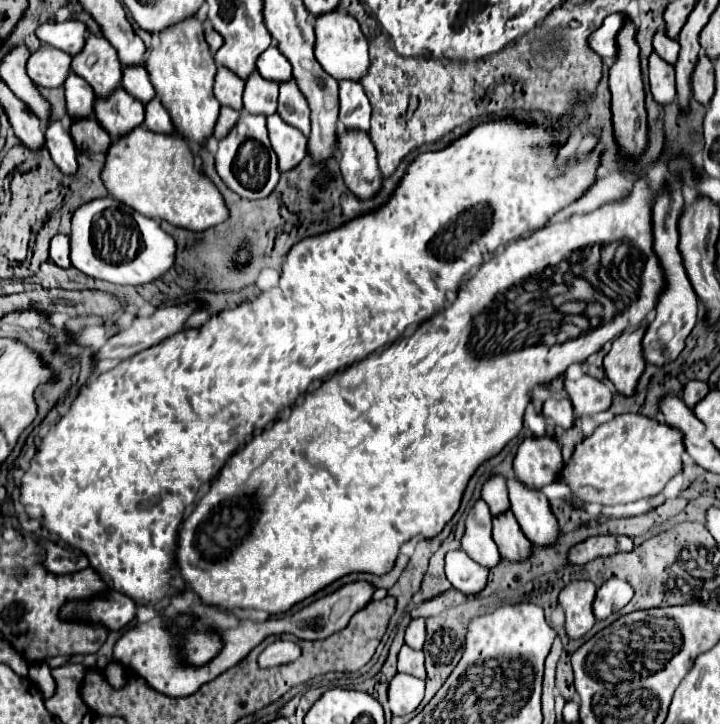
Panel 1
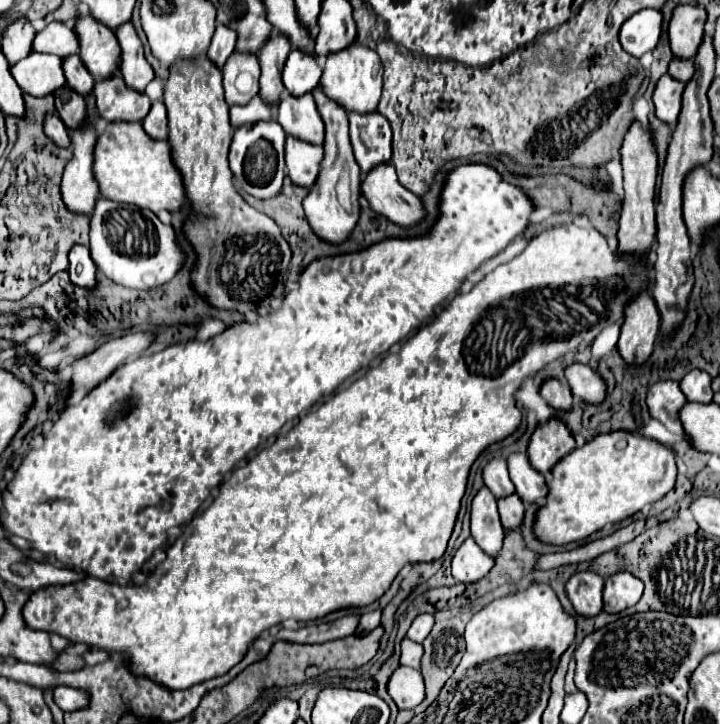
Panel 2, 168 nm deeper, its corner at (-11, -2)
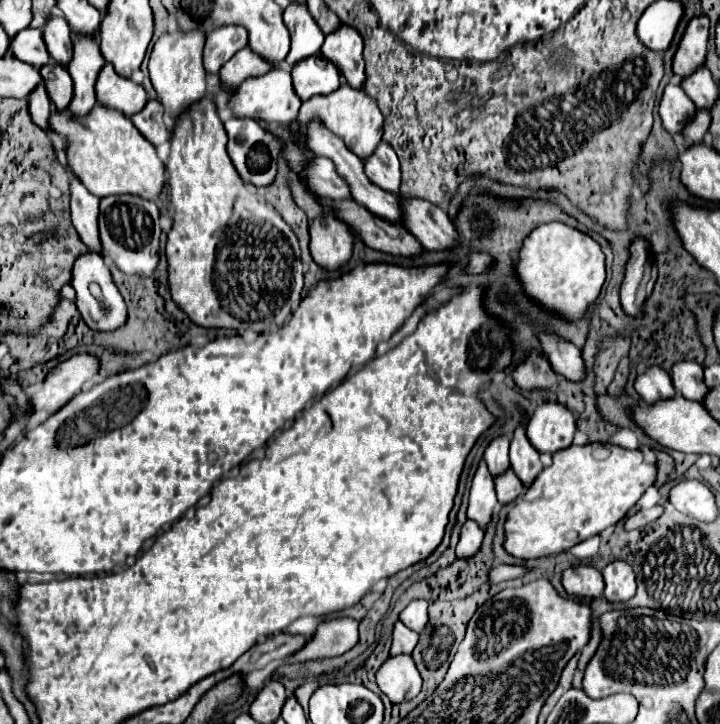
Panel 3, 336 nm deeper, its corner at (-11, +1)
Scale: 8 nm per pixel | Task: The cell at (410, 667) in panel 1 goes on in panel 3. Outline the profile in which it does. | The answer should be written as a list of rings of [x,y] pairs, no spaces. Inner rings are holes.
[[[397,622],[397,624],[395,624],[395,630],[393,630],[391,656],[411,654],[413,648],[417,646],[417,640],[419,640],[419,634],[415,634],[415,632],[411,632],[409,628],[405,628],[403,622]]]

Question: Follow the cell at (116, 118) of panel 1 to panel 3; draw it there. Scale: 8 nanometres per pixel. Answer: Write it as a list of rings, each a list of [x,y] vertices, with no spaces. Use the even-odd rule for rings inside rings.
[[[105,64],[103,70],[99,72],[95,92],[97,102],[101,106],[119,110],[125,116],[137,114],[147,104],[147,94],[143,86],[131,82],[129,78],[119,76],[111,64]]]

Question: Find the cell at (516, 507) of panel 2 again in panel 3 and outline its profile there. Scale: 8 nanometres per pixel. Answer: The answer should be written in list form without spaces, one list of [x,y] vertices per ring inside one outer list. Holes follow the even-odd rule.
[[[507,470],[503,476],[495,478],[495,490],[497,490],[499,504],[509,504],[521,494],[523,484],[511,470]]]

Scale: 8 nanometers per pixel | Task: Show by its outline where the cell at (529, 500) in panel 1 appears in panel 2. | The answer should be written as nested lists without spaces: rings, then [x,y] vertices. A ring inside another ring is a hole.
[[[511,453],[507,457],[507,467],[509,467],[511,481],[515,485],[515,491],[525,503],[541,501],[547,497],[545,477],[531,467],[525,453]]]

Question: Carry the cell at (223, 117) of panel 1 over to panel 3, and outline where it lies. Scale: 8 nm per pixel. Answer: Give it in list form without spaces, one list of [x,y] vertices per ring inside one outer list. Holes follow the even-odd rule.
[[[273,68],[271,72],[267,72],[267,76],[247,80],[247,84],[243,84],[243,88],[239,88],[235,96],[231,96],[227,108],[235,118],[251,116],[267,122],[269,126],[279,126],[279,124],[287,124],[287,120],[295,120],[301,108],[301,100],[299,96],[295,96],[295,90],[291,88],[291,74],[283,68]]]

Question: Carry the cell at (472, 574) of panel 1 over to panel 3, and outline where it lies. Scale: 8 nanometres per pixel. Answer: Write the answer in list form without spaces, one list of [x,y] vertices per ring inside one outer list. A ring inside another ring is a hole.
[[[467,520],[461,528],[461,538],[457,544],[457,558],[461,560],[469,560],[473,558],[483,544],[483,530],[479,530],[479,526],[473,520]]]

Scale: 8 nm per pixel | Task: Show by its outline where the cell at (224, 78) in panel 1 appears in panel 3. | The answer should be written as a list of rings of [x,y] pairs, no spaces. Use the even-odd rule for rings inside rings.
[[[249,46],[239,50],[223,68],[221,68],[221,88],[227,94],[233,94],[241,82],[245,82],[247,78],[255,78],[255,76],[263,76],[271,70],[271,64],[267,64],[267,60],[263,60],[261,56],[257,56]]]

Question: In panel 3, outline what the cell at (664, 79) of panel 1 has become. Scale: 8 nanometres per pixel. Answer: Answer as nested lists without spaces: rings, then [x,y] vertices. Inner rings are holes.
[[[669,82],[663,90],[661,102],[659,102],[659,116],[661,124],[669,134],[679,134],[685,126],[685,122],[695,114],[695,104],[691,98],[683,92],[683,88],[675,82]]]

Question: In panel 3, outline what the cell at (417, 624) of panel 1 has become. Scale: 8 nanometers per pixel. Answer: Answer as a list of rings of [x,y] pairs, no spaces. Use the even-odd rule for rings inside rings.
[[[415,600],[401,612],[401,622],[413,632],[421,632],[427,626],[427,602]]]

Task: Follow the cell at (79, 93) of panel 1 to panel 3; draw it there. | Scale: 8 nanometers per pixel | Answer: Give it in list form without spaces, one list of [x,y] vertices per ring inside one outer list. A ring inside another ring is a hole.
[[[53,14],[45,28],[43,28],[43,38],[47,40],[47,50],[51,54],[51,58],[61,64],[61,66],[69,66],[71,58],[73,58],[73,40],[71,40],[71,30],[69,24],[63,20],[61,14]]]

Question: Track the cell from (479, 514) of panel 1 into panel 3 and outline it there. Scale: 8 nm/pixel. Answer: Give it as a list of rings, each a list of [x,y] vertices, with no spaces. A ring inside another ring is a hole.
[[[481,460],[481,464],[479,464],[475,476],[473,476],[473,484],[471,484],[471,492],[469,492],[467,518],[475,520],[479,524],[479,528],[485,530],[491,522],[495,504],[497,504],[495,484],[493,484],[491,474],[487,472],[487,466]]]

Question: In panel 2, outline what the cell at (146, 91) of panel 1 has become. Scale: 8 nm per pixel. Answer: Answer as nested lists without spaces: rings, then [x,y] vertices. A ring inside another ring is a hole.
[[[131,21],[123,23],[117,31],[115,31],[117,39],[119,39],[119,47],[121,47],[121,63],[119,63],[119,71],[125,79],[125,83],[135,89],[135,91],[143,91],[147,87],[147,83],[155,77],[151,65],[145,59],[143,53],[143,43],[133,27]]]

